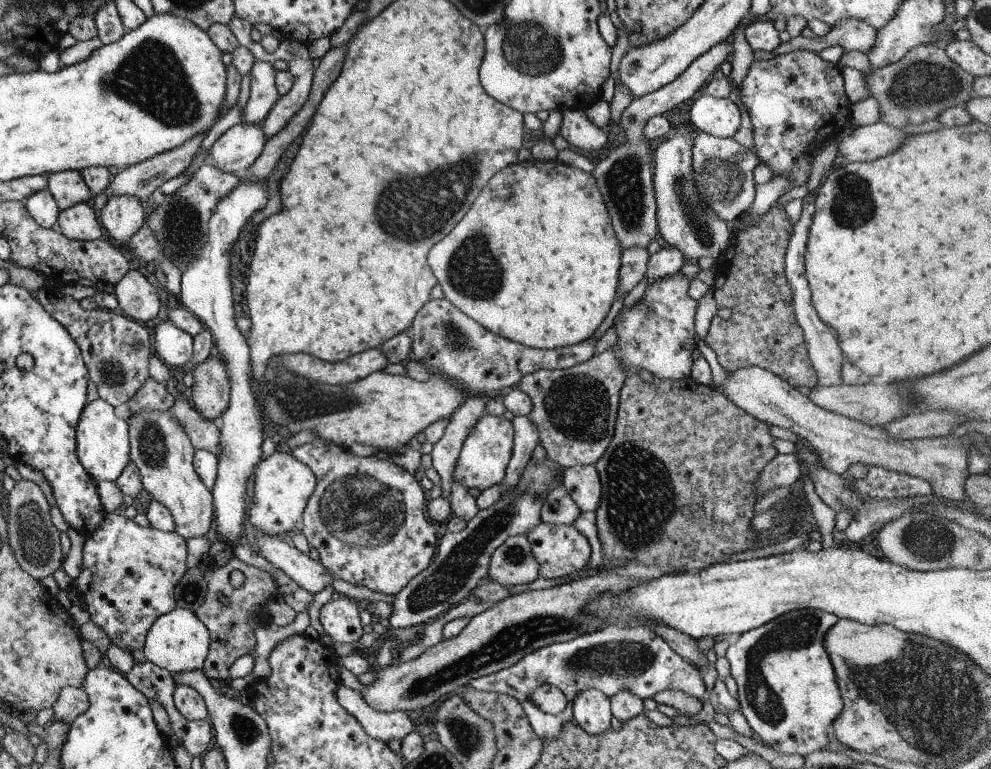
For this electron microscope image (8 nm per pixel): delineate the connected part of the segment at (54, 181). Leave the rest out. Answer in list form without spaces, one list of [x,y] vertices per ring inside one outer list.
[[[63,170],[47,176],[47,190],[58,210],[65,210],[75,204],[89,203],[91,192],[75,170]]]

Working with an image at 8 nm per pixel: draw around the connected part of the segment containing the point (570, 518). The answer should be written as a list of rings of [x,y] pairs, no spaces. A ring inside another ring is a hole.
[[[558,485],[547,493],[540,510],[540,521],[553,525],[571,525],[580,511],[566,489]]]

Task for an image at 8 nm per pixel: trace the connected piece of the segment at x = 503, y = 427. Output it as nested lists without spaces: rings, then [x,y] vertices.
[[[483,414],[477,418],[475,426],[469,430],[467,438],[463,440],[455,468],[453,468],[452,482],[459,482],[465,488],[477,488],[480,492],[501,482],[511,458],[513,430],[511,422],[502,416]]]

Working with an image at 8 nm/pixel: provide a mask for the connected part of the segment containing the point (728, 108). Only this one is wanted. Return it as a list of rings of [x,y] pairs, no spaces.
[[[702,95],[693,101],[689,110],[689,125],[693,131],[716,138],[733,137],[740,122],[739,108],[728,98]]]

